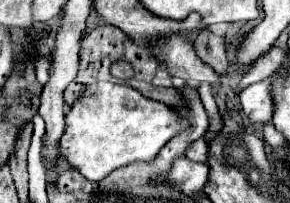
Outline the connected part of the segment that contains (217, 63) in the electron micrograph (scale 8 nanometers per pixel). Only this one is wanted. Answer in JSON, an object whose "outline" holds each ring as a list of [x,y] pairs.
{"outline":[[[202,31],[196,37],[194,47],[196,47],[196,55],[206,65],[210,65],[218,75],[226,75],[228,73],[230,63],[228,63],[228,57],[226,57],[226,47],[224,47],[224,39],[222,37],[214,35],[212,31]]]}

